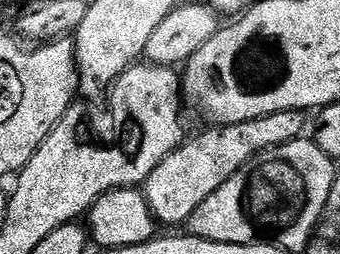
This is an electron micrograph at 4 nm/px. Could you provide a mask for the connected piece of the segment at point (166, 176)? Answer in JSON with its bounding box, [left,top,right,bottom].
[144,112,303,225]

